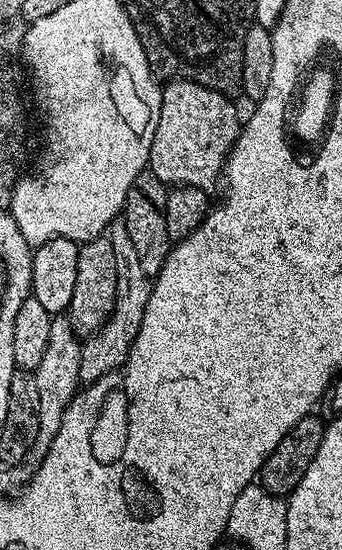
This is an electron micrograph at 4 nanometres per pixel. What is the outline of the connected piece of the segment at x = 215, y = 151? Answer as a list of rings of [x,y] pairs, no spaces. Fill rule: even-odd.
[[[175,78],[164,83],[161,89],[163,101],[161,102],[160,121],[157,122],[156,134],[153,135],[149,171],[161,183],[168,186],[189,184],[204,190],[210,189],[210,184],[218,176],[220,179],[227,156],[231,153],[231,147],[235,145],[235,139],[239,136],[241,115],[239,116],[238,110],[235,109],[230,95],[214,92],[213,89],[201,86],[192,80]]]

